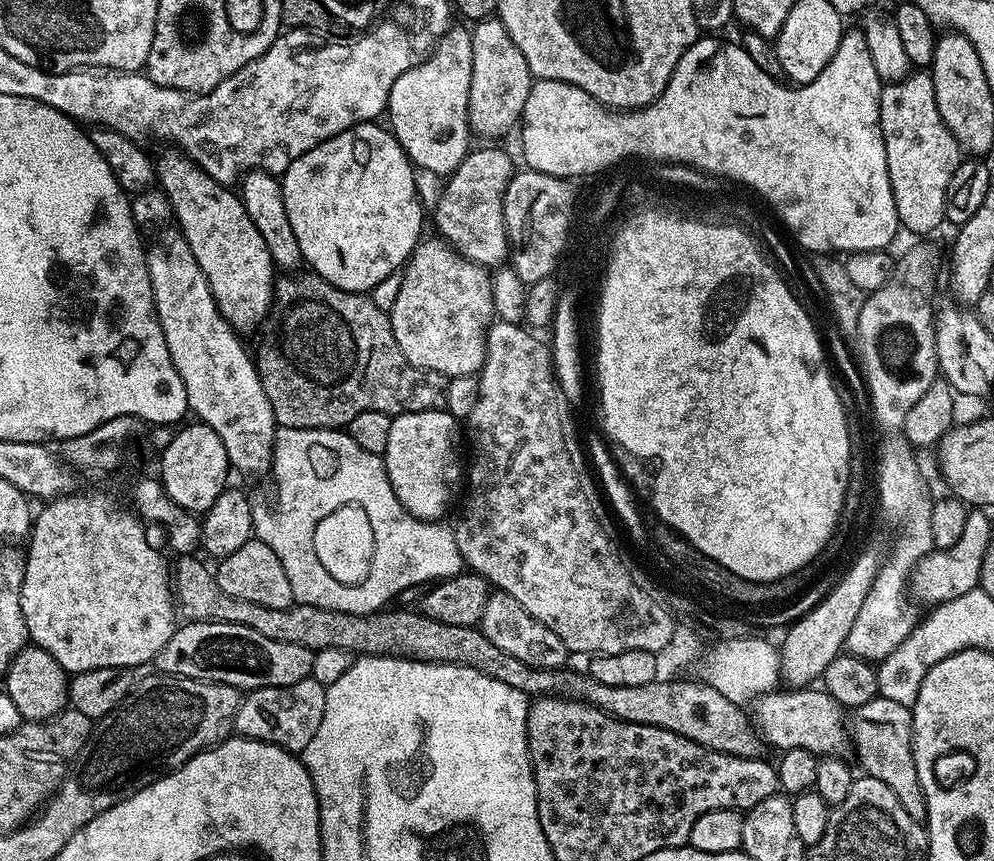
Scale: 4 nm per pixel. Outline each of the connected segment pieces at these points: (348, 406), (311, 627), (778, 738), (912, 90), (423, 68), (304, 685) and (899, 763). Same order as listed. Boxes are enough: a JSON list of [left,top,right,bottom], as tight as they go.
[[254,300,445,430],[177,554,576,698],[750,690,840,754],[880,70,962,236],[386,31,474,178],[234,678,326,754],[856,695,928,821]]

